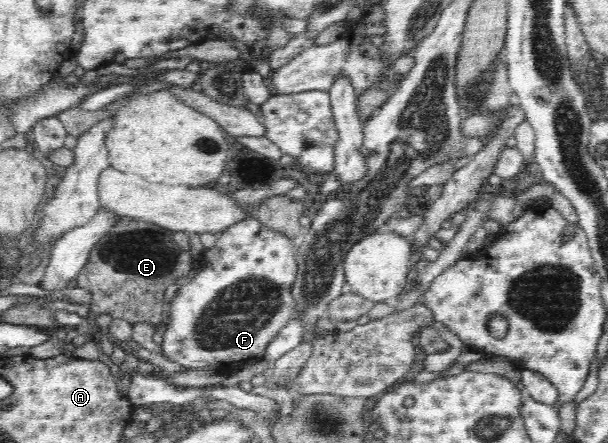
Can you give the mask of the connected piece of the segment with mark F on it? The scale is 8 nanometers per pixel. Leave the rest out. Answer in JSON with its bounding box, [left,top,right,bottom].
[159,215,299,370]

